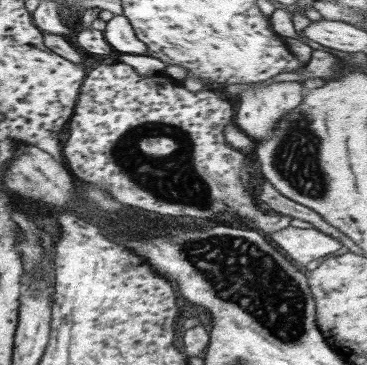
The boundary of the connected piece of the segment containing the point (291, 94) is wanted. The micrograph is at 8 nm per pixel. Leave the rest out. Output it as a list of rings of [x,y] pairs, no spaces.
[[[280,81],[268,85],[258,85],[258,82],[248,84],[248,88],[237,96],[238,107],[234,113],[234,124],[254,141],[270,138],[270,130],[280,120],[280,116],[292,110],[302,99],[301,89],[298,81]]]

